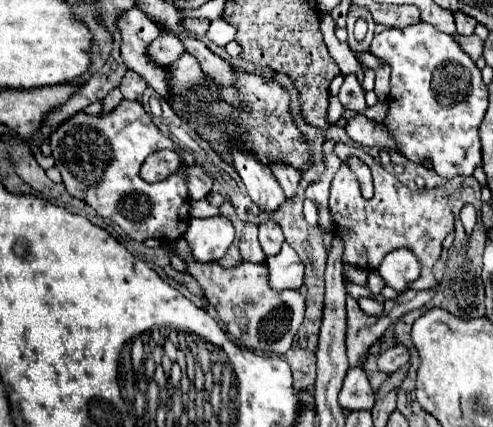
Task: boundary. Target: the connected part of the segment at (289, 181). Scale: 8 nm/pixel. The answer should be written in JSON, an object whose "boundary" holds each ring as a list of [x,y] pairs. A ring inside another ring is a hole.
{"boundary":[[[283,163],[273,165],[273,167],[271,167],[271,171],[273,171],[275,179],[279,181],[279,185],[283,187],[283,191],[285,191],[287,199],[291,199],[291,197],[295,195],[297,187],[299,187],[299,181],[301,181],[299,171],[293,171],[293,167],[283,167]]]}

